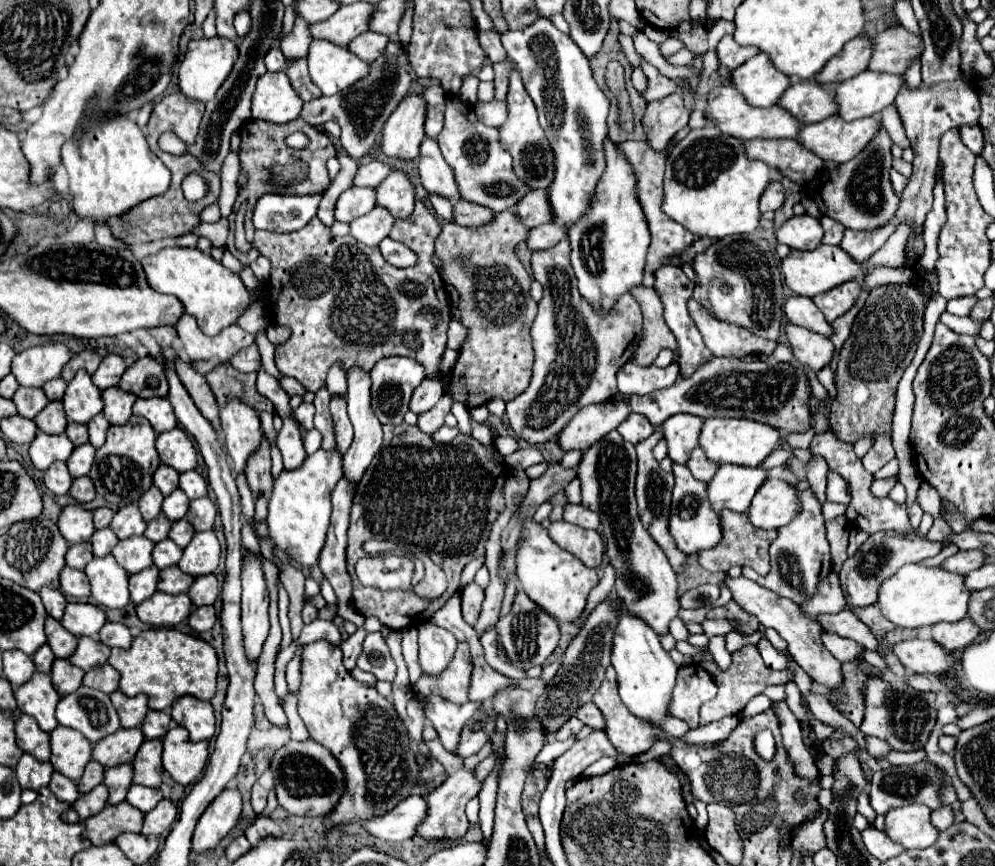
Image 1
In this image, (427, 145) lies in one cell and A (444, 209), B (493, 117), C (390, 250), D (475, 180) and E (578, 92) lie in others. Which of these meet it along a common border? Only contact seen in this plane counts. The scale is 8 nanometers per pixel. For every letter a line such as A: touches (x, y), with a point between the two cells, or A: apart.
A: touches (442, 195)
B: apart
C: apart
D: touches (449, 166)
E: apart

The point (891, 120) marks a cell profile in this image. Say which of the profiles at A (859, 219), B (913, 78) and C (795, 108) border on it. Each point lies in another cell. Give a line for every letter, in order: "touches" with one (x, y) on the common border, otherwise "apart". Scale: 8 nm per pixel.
A: touches (887, 132)
B: apart
C: apart

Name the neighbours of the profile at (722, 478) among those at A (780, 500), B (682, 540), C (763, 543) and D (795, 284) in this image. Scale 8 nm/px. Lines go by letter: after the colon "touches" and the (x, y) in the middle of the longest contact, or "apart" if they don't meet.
A: touches (753, 495)
B: touches (709, 501)
C: touches (732, 511)
D: apart

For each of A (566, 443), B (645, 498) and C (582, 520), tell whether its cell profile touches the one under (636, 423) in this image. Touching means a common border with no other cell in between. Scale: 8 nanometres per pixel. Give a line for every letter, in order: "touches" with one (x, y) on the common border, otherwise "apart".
A: touches (623, 419)
B: touches (645, 437)
C: apart

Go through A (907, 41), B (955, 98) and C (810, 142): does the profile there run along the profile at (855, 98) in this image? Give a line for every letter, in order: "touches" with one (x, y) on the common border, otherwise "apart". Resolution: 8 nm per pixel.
A: touches (885, 72)
B: touches (899, 91)
C: touches (855, 119)

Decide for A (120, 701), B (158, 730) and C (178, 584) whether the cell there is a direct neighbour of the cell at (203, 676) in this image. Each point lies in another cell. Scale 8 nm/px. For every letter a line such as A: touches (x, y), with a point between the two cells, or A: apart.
A: touches (136, 695)
B: touches (158, 710)
C: apart

